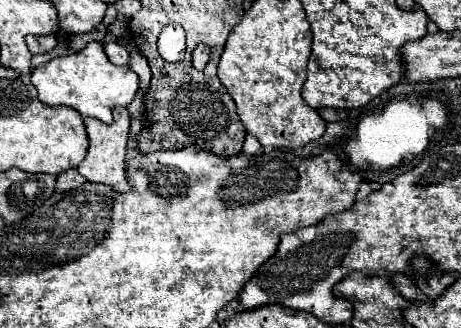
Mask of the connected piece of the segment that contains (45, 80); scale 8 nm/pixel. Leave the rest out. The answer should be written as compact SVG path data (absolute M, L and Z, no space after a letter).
M97 41L87 43L87 47L81 49L79 53L55 57L49 63L33 69L31 83L35 85L41 103L45 103L49 107L65 105L65 107L75 109L81 117L94 117L103 123L113 121L111 109L119 107L119 105L127 107L139 89L137 73L131 67L121 69L121 67L113 65L105 57L103 45Z

